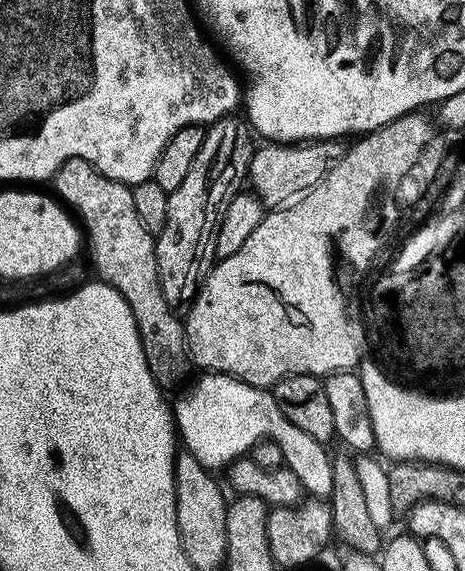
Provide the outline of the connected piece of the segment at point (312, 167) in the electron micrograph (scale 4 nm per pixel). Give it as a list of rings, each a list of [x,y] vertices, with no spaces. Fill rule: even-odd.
[[[339,138],[309,140],[294,144],[264,143],[256,147],[255,153],[251,155],[247,171],[250,191],[255,193],[264,209],[274,210],[284,207],[313,186],[317,186],[317,182],[321,182],[321,178],[325,178],[325,174],[329,174],[333,165],[343,157],[344,151],[344,141]]]

